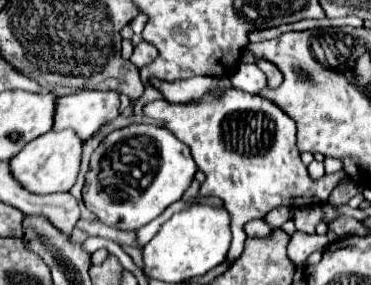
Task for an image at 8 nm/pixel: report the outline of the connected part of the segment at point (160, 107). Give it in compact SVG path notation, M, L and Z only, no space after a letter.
M223 89L221 95L205 93L201 99L193 101L191 105L187 103L169 103L169 101L151 101L143 107L143 115L161 121L173 135L177 135L185 145L189 145L191 155L197 163L197 167L205 173L205 181L201 183L199 197L221 197L225 203L225 209L231 215L231 231L233 231L233 241L227 259L235 261L245 243L245 231L243 225L251 219L261 219L271 211L273 207L287 205L287 207L305 207L305 205L317 205L325 203L333 187L345 177L345 171L335 173L335 175L325 175L323 179L311 179L307 173L307 167L299 159L299 149L297 149L297 127L295 121L273 101L245 93L241 89Z

